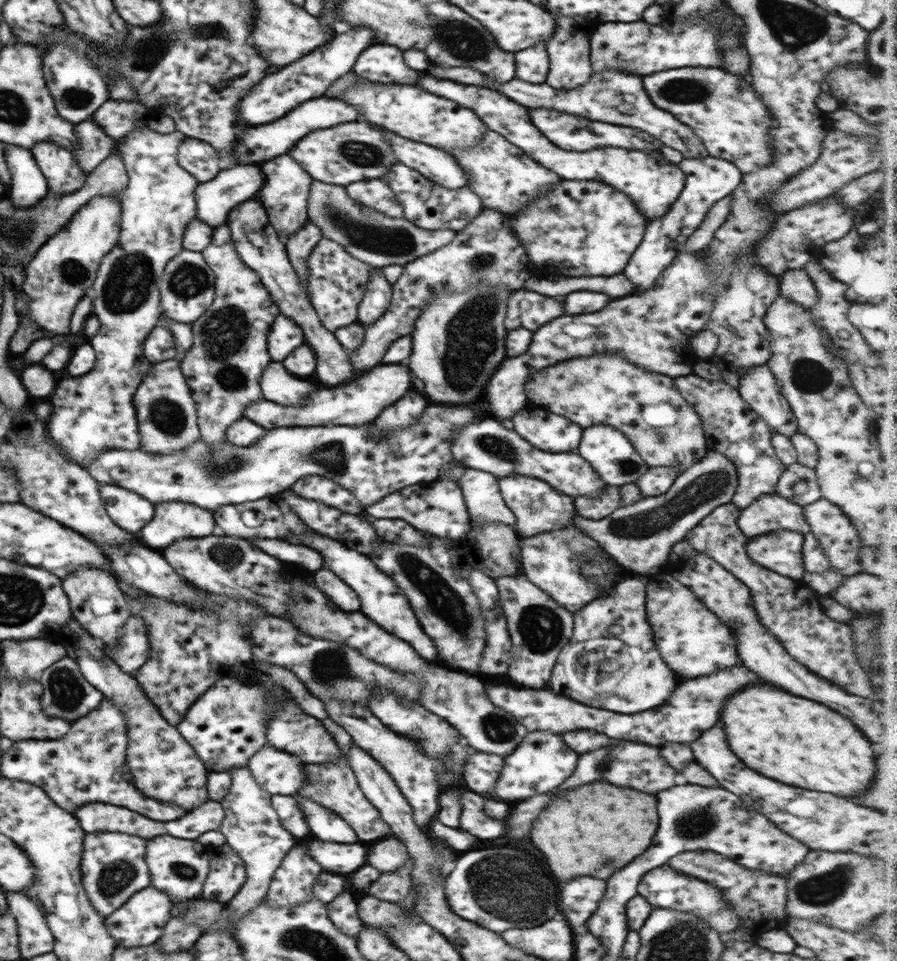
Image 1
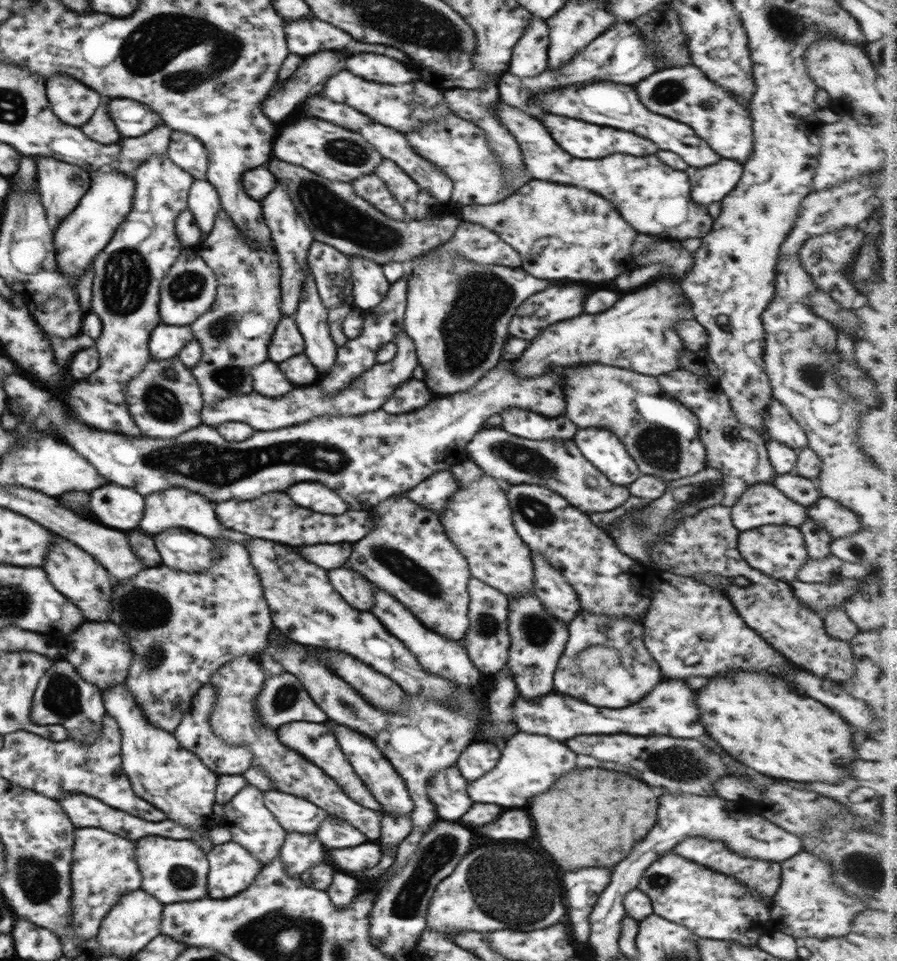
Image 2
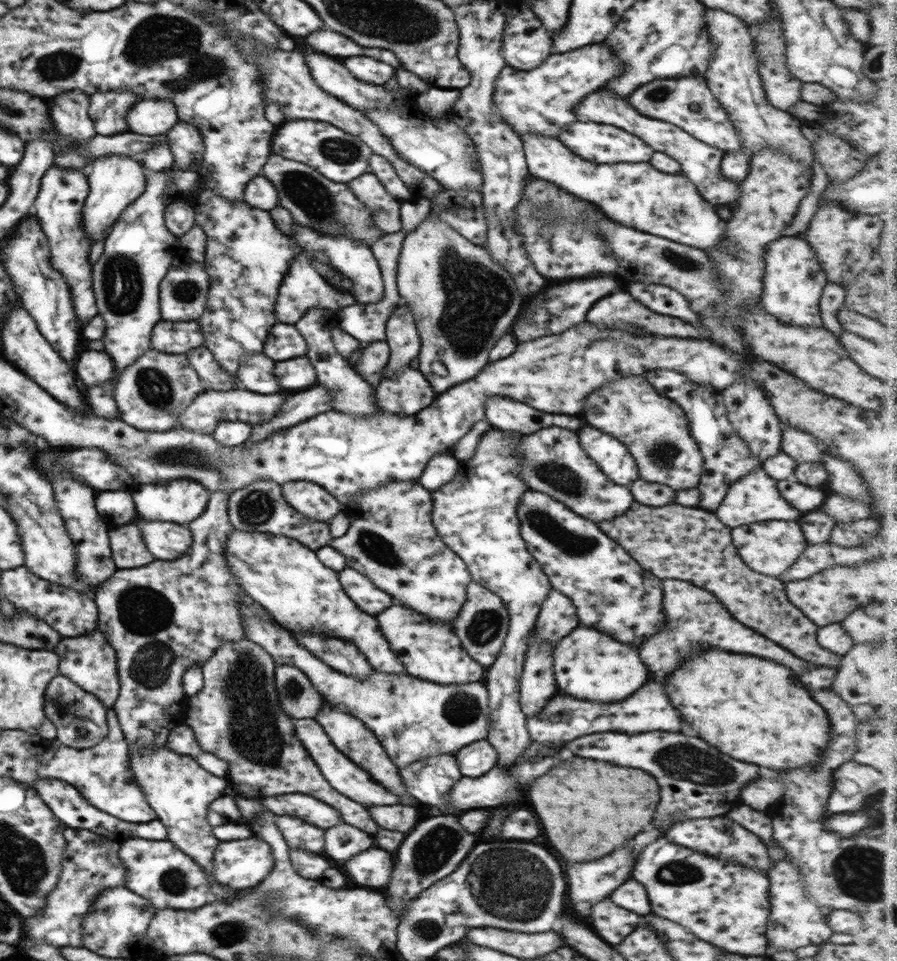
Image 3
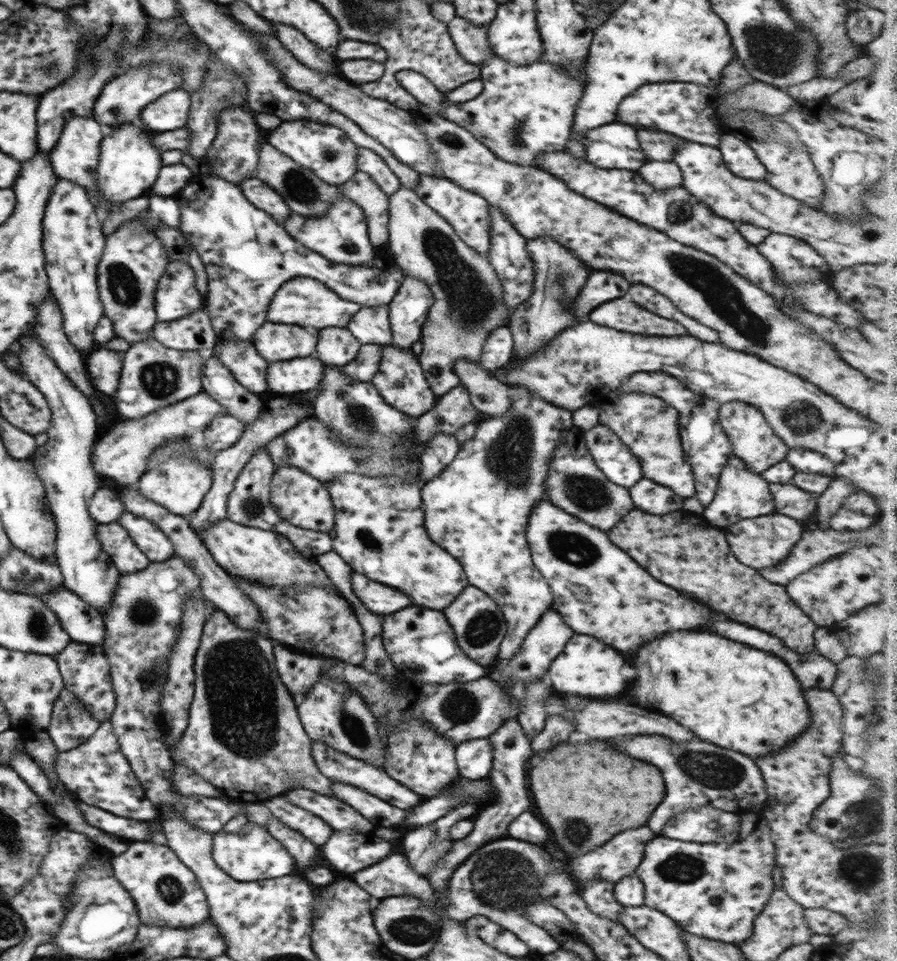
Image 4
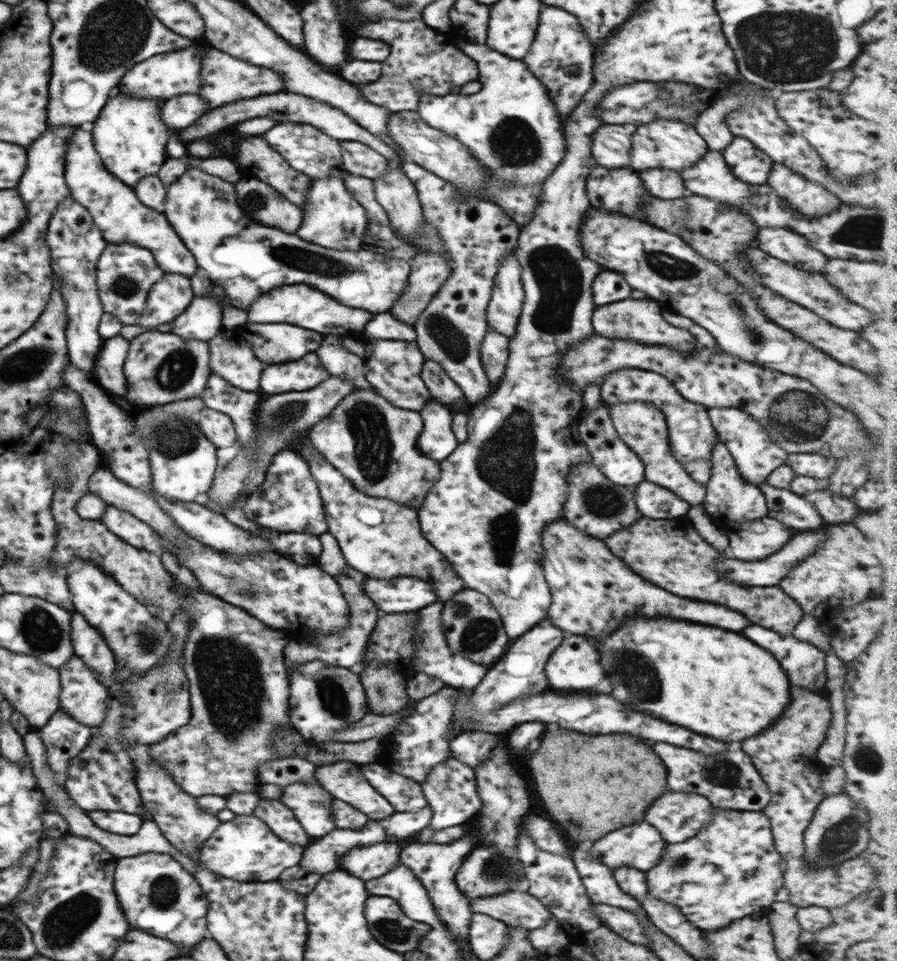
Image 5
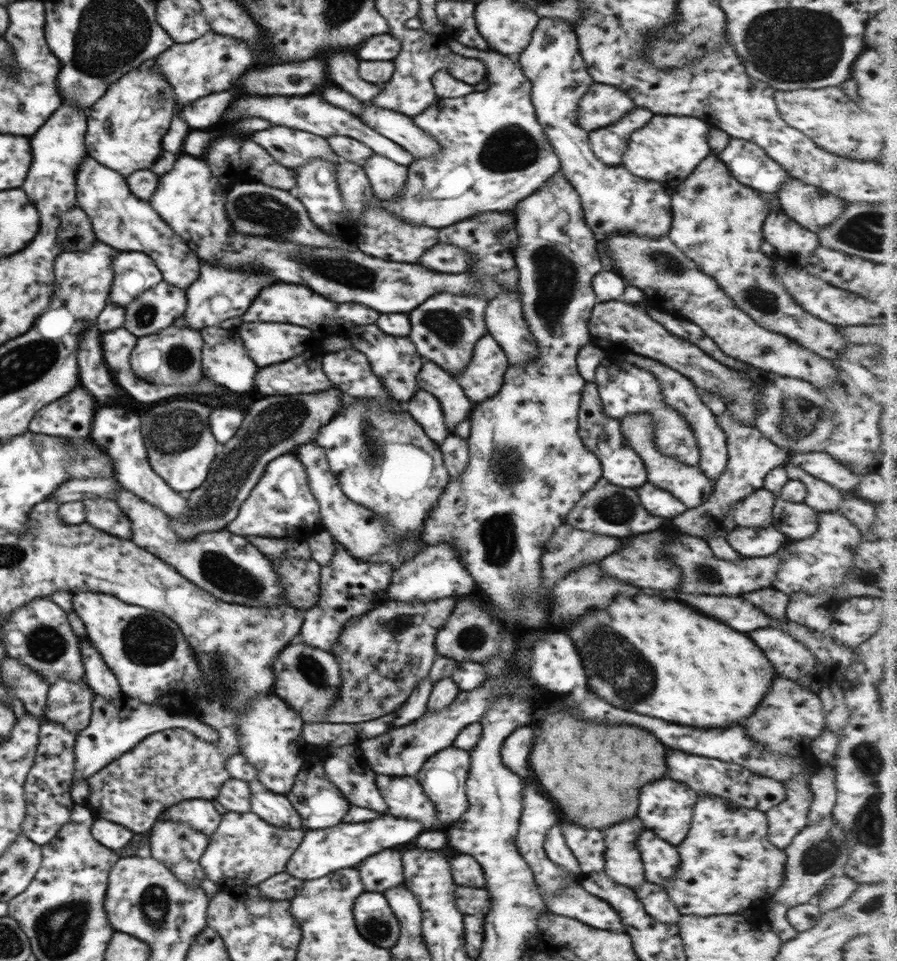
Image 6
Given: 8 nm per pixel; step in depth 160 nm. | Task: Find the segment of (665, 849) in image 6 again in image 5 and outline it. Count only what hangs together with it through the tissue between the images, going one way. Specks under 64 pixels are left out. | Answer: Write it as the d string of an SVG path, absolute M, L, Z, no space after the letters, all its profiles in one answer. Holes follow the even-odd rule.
M640 822L606 834L592 846L590 854L611 871L628 866L648 873L660 863L666 845L657 828Z

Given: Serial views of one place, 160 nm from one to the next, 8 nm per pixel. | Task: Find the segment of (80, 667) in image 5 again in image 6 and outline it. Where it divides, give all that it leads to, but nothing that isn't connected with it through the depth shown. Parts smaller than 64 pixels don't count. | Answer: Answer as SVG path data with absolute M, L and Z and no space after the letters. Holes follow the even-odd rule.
M82 678L77 682L57 679L49 686L44 718L77 734L90 722L95 695Z

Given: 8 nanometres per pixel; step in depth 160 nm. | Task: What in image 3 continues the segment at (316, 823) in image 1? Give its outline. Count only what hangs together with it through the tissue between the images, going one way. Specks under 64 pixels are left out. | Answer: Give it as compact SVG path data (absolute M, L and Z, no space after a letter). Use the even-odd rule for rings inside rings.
M338 823L324 831L325 844L322 854L330 856L336 862L346 862L352 856L368 850L374 846L374 838L354 826L346 823Z

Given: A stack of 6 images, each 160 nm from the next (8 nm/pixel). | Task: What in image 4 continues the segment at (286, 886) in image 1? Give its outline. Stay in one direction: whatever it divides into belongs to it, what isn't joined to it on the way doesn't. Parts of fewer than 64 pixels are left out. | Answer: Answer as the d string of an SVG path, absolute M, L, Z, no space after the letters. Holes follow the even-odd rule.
M287 792L270 797L263 802L274 816L286 823L292 830L300 831L310 842L322 846L329 838L333 828L319 816L293 805L287 797Z

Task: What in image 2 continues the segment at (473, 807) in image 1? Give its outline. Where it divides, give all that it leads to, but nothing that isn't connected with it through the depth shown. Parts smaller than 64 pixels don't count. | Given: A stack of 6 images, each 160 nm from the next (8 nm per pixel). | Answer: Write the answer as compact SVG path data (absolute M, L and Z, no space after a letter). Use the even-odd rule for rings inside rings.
M508 810L496 822L492 822L488 826L482 826L480 830L482 830L482 834L486 834L490 838L496 838L496 840L506 840L506 838L524 840L532 834L532 822L530 822L526 812Z

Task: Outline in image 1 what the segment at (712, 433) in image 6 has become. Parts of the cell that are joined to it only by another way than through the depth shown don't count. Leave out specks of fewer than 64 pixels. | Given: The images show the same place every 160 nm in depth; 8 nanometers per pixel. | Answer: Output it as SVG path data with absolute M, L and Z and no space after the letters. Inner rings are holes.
M778 493L763 494L750 506L741 509L738 524L748 539L777 530L791 530L805 534L811 530L803 507Z

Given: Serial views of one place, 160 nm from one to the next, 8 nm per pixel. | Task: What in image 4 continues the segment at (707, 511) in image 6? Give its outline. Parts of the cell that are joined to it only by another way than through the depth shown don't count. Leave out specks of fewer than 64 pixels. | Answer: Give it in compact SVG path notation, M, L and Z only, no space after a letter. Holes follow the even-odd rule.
M727 402L720 406L718 417L726 436L732 443L734 456L744 462L750 471L761 474L771 466L782 462L788 455L788 446L779 436L776 436L760 410L748 405L748 402Z

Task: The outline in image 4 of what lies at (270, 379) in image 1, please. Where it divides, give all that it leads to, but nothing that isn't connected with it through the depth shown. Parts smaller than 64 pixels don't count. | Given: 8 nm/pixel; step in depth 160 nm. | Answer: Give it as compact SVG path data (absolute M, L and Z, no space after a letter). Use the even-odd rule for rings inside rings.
M219 340L212 349L215 356L249 392L266 392L268 362L256 352L252 342Z

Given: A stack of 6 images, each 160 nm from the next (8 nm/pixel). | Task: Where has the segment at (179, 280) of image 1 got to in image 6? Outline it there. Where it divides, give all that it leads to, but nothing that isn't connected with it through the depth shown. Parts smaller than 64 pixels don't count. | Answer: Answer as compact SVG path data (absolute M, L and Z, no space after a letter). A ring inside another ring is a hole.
M162 281L125 306L123 327L137 337L154 334L172 325L186 309L185 290Z

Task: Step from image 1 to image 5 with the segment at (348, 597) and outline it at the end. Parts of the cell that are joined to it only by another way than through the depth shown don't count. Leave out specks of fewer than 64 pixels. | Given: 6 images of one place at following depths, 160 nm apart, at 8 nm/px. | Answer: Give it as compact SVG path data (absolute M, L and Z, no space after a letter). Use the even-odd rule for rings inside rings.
M416 577L374 579L363 582L365 593L376 603L381 614L418 611L437 601L433 584Z

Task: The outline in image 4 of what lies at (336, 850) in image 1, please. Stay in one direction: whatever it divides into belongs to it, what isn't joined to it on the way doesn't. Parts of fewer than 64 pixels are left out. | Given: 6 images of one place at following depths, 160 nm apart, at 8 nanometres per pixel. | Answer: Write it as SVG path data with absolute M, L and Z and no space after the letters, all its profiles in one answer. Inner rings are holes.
M390 854L378 864L351 876L360 888L378 900L394 896L416 897L422 905L436 907L434 890L427 878L416 874L402 854Z

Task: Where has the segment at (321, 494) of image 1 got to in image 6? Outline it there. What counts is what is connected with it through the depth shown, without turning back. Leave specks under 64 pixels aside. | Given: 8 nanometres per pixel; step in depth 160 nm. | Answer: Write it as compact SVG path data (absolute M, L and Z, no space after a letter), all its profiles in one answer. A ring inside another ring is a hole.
M292 452L266 465L250 496L240 505L239 514L225 530L243 537L297 538L308 529L321 529L322 525L319 504L310 490L307 472Z

